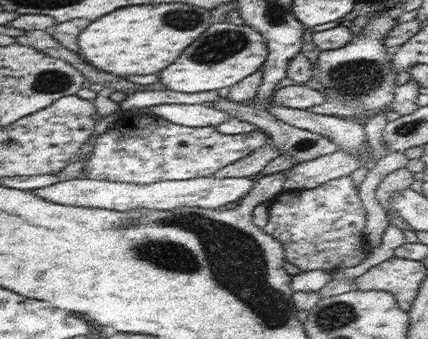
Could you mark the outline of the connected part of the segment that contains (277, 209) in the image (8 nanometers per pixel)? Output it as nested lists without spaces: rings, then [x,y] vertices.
[[[349,174],[315,189],[283,191],[268,205],[268,223],[262,229],[281,242],[286,260],[300,272],[351,268],[371,249],[364,233],[366,210]]]

